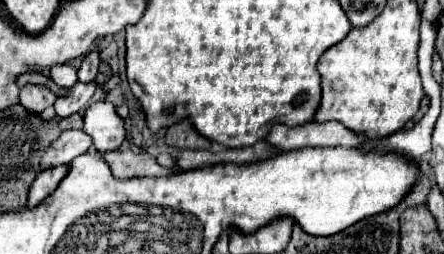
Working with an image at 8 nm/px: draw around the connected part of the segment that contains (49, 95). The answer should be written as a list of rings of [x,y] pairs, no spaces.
[[[26,85],[20,91],[20,105],[30,111],[40,115],[48,105],[54,105],[56,95],[52,91],[48,91],[46,87],[38,87],[38,85]]]

